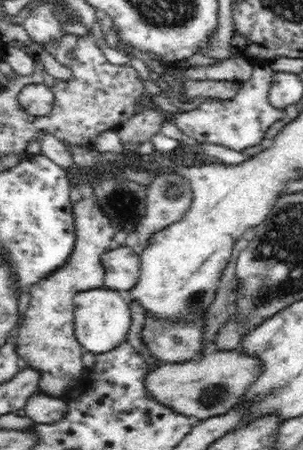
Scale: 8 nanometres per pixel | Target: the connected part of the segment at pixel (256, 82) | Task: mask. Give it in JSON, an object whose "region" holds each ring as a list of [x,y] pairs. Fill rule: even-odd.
{"region":[[[256,66],[253,76],[241,85],[240,90],[233,98],[210,100],[204,99],[195,110],[190,112],[178,112],[173,114],[173,123],[183,134],[196,139],[198,143],[221,144],[225,148],[237,150],[237,152],[255,146],[265,136],[267,128],[277,120],[285,116],[282,109],[276,109],[270,103],[270,82],[274,71],[270,66]]]}

